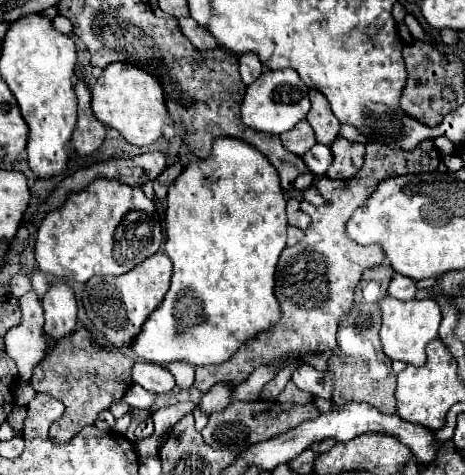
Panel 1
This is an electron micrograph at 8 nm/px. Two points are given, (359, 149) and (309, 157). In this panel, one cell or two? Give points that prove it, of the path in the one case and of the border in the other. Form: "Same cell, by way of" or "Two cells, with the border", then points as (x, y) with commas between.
Two cells, with the border (326, 175), (329, 166), (333, 163), (333, 153), (331, 152), (330, 146)

